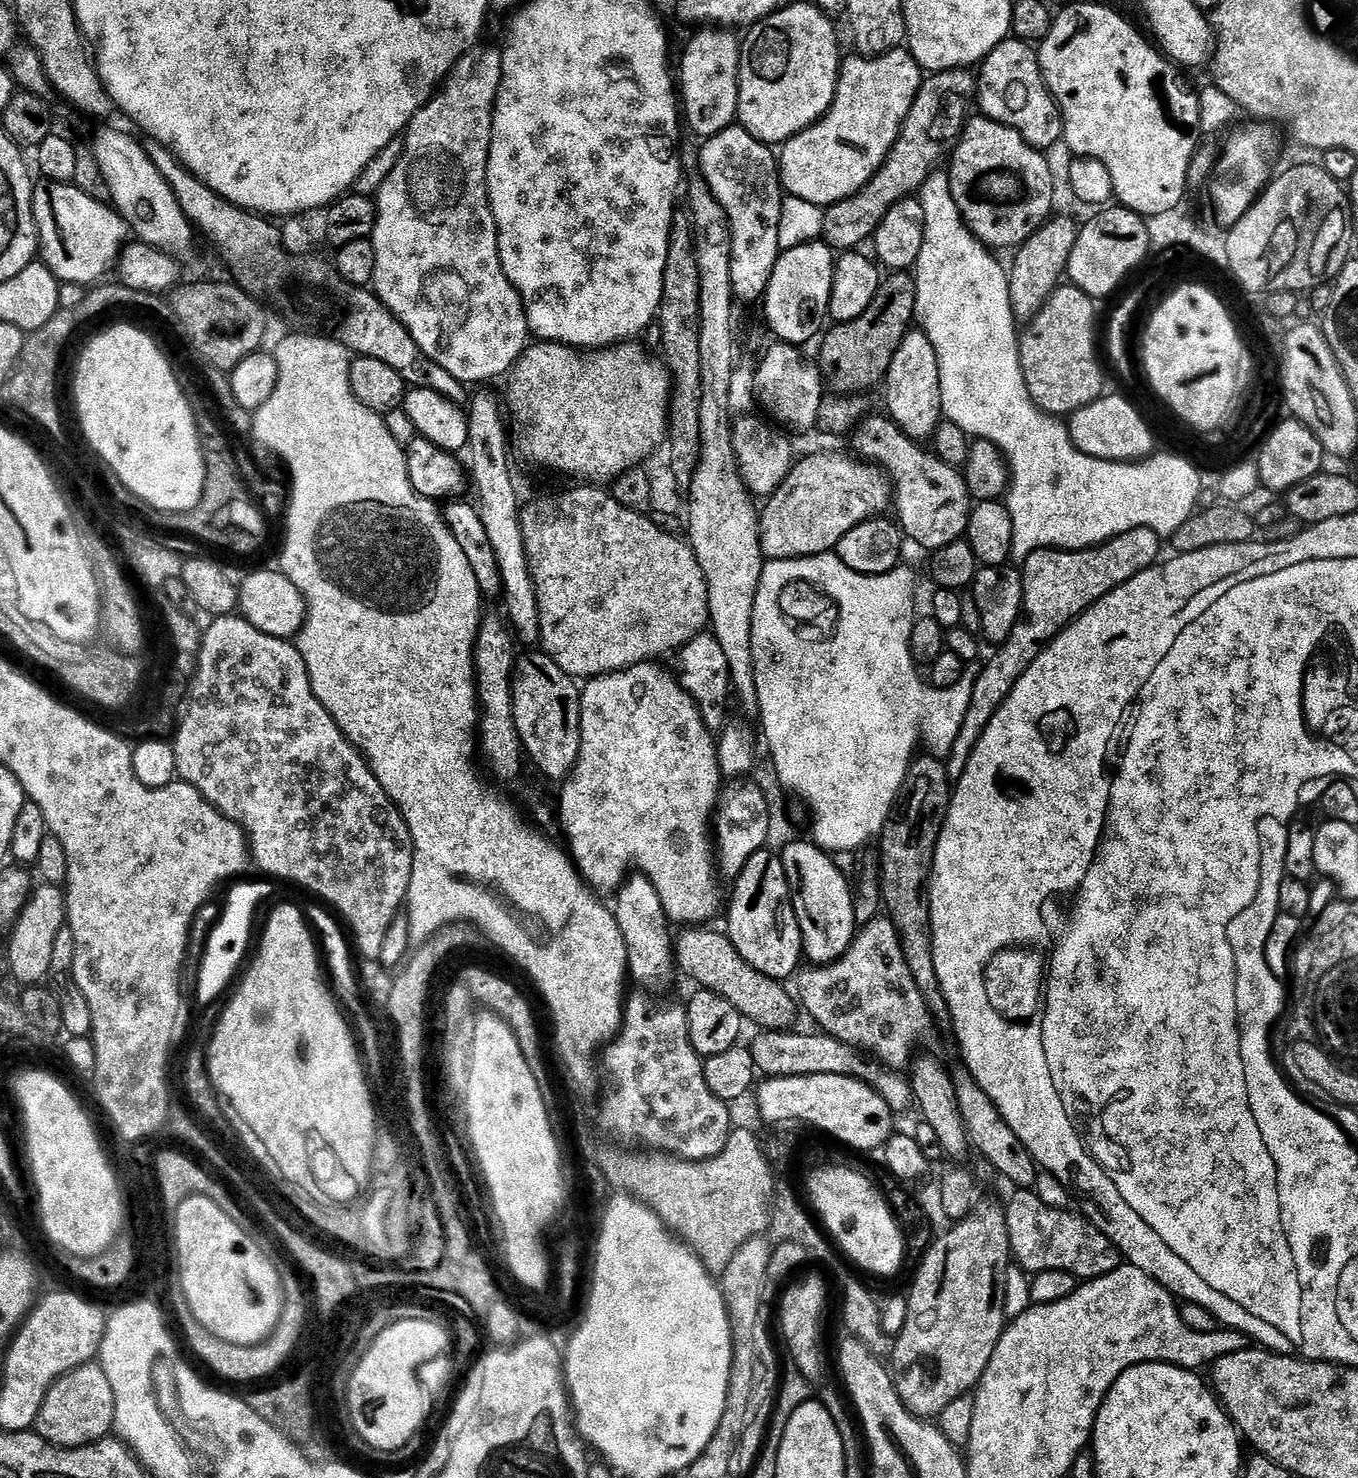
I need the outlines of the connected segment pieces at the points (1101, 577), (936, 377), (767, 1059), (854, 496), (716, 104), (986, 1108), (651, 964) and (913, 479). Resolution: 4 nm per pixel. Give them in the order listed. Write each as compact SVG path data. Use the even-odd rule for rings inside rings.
M1139 528L1116 536L1115 539L1094 548L1081 549L1079 554L1075 549L1044 548L1035 551L1022 564L1022 570L1024 570L1024 606L1022 605L1024 621L1017 623L1013 630L1016 638L1026 638L1026 646L1038 646L1040 638L1055 640L1072 621L1089 608L1088 596L1100 600L1102 597L1108 596L1118 586L1126 583L1130 578L1136 577L1138 573L1144 572L1157 563L1161 557L1159 556L1160 543L1162 543L1162 538L1158 532L1149 528ZM1056 560L1070 560L1074 572L1056 572Z
M920 330L909 331L895 354L886 377L886 400L889 417L914 442L929 441L941 427L944 411L941 406L941 372L937 351Z
M760 1030L756 1032L758 1034L750 1041L750 1047L756 1067L765 1077L813 1076L814 1074L851 1076L857 1071L855 1068L859 1066L859 1058L861 1059L857 1049L851 1048L846 1042L828 1035L823 1030L815 1030L816 1032L798 1031Z
M816 452L795 461L792 472L784 478L779 488L767 497L768 505L760 516L761 546L769 561L815 558L831 553L846 534L868 520L875 520L884 507L890 504L890 484L885 473L867 459L855 460L844 452Z
M706 28L688 44L682 58L678 78L682 80L680 90L682 102L691 128L702 138L715 136L737 121L740 86L737 82L741 64L741 48L735 33L721 28Z
M971 1077L959 1081L956 1087L958 1104L961 1108L962 1118L965 1122L965 1130L971 1140L971 1147L981 1152L1002 1175L1016 1184L1032 1184L1036 1180L1038 1165L1033 1158L1029 1145L1024 1144L1014 1130L1004 1120L1002 1114L996 1108L996 1104Z
M631 875L617 891L614 913L624 934L628 950L631 981L646 988L660 988L674 971L674 942L666 935L667 912L662 909L662 898L649 877Z
M937 456L927 460L922 458L915 463L899 463L887 465L894 489L894 508L903 533L918 544L925 546L928 552L935 552L948 545L961 541L968 531L972 511L972 497L967 486L965 475L957 468L946 464Z

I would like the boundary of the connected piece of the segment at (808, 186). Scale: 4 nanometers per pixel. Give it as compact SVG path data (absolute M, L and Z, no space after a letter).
M891 50L877 58L865 58L859 54L853 57L853 60L843 61L836 100L829 111L811 128L792 137L783 145L784 153L779 153L780 182L783 191L789 196L797 196L798 199L806 199L821 206L836 204L867 187L897 147L900 127L911 114L912 104L914 108L920 95L922 69L908 50Z

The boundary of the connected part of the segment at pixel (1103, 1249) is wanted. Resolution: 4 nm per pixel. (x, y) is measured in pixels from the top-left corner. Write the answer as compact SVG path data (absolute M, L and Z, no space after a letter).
M1016 1196L1008 1212L1008 1233L1012 1235L1012 1251L1025 1273L1066 1270L1081 1281L1097 1280L1120 1267L1122 1252L1097 1228L1088 1216L1067 1212L1064 1208L1047 1208L1036 1196Z

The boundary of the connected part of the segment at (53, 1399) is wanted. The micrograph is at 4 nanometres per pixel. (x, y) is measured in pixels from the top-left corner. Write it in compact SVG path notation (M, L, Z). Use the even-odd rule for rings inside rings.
M91 1362L66 1373L49 1389L44 1404L37 1414L34 1425L39 1436L62 1448L83 1448L86 1444L94 1444L105 1439L113 1431L115 1422L115 1394L111 1388L110 1378L101 1365ZM64 1400L64 1408L68 1411L68 1421L64 1428L60 1423L64 1416L60 1413L60 1403Z

